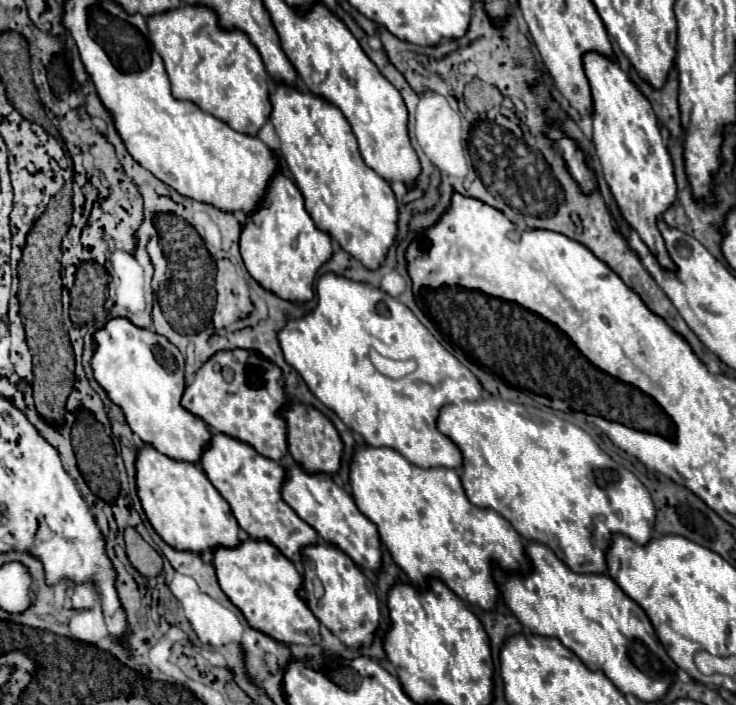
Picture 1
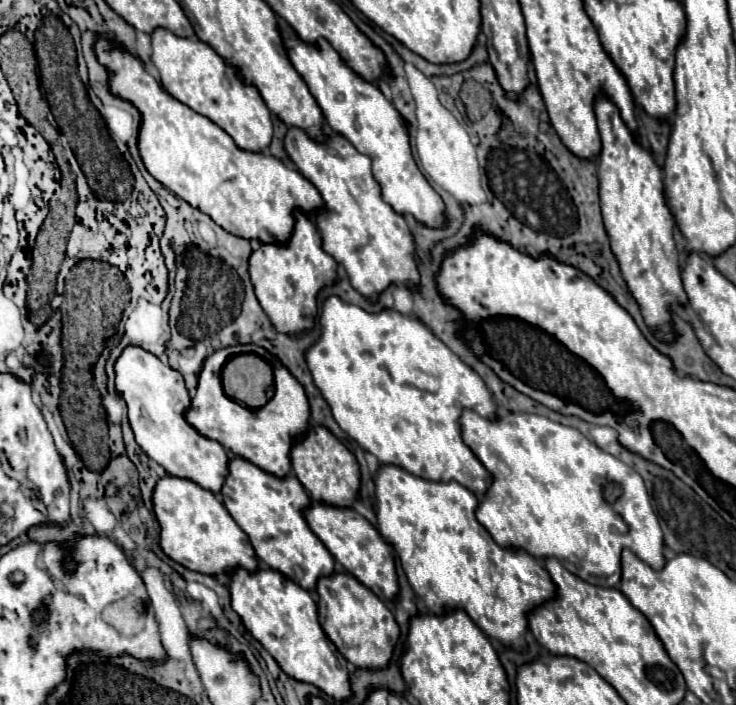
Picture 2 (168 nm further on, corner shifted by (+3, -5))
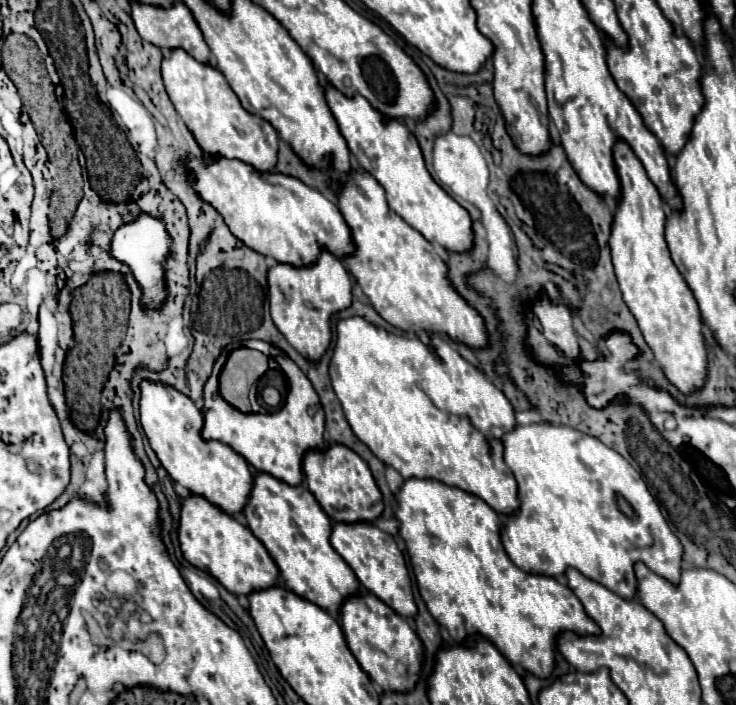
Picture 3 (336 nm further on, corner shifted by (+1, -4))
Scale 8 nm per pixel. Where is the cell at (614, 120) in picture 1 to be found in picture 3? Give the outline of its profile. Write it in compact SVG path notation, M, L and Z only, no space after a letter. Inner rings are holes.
M615 142L613 160L621 188L613 214L609 246L623 300L633 312L643 338L653 348L669 382L689 394L705 382L707 350L701 334L701 314L691 288L671 260L665 242L663 198L657 186L649 180L643 164L627 142Z

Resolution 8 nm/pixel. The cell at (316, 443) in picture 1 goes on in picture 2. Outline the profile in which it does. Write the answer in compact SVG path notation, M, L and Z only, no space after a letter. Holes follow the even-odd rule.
M311 427L305 433L305 437L295 443L295 447L291 449L291 463L293 463L295 477L309 491L313 501L327 503L333 507L353 507L361 485L357 459L325 427Z

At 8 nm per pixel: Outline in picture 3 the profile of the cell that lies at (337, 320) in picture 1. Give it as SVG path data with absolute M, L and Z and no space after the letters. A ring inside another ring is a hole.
M361 316L339 320L337 342L329 362L329 378L345 418L353 434L383 464L393 466L403 478L433 478L479 496L495 508L495 512L513 514L517 510L517 482L507 468L495 464L489 442L495 440L499 444L499 434L515 428L515 410L503 392L485 380L483 372L465 362L447 340L439 334L431 334L429 338L431 342L423 344L419 338L391 334Z

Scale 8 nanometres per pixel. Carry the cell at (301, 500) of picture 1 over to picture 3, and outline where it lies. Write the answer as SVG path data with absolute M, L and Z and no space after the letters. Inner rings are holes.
M335 522L331 530L331 546L343 556L343 560L351 566L359 582L367 590L371 590L371 594L375 594L379 600L383 600L389 608L399 612L399 616L403 618L417 614L405 558L391 534L385 534L371 522L351 522L351 524Z

